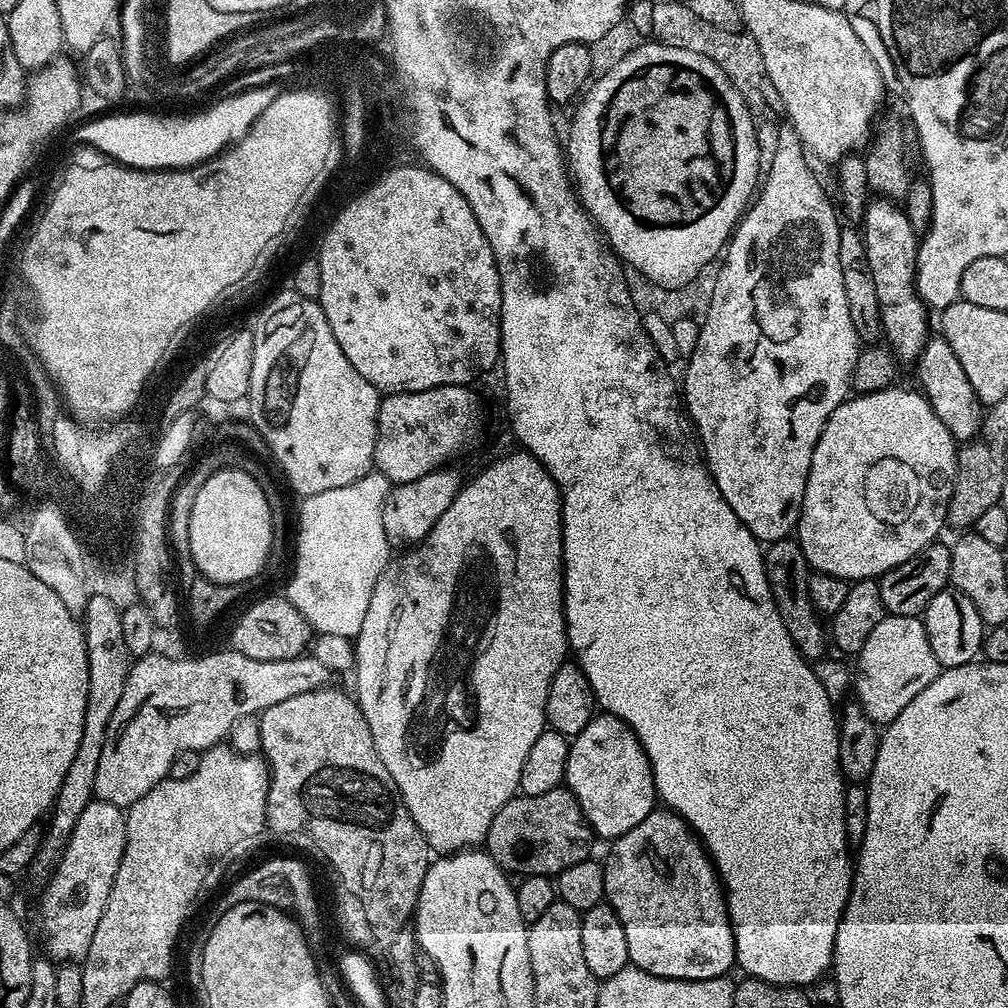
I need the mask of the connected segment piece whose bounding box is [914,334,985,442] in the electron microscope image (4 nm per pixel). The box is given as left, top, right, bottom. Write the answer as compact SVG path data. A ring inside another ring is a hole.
M933 335L922 350L920 359L915 363L916 376L920 379L918 384L919 391L930 402L930 406L940 418L942 422L946 422L946 428L950 430L950 434L958 442L967 442L972 437L977 436L980 432L980 423L984 420L985 409L980 403L978 394L974 394L974 386L970 386L970 378L966 378L966 370L962 370L962 362L958 362L954 349L950 347L950 342L946 342L943 335Z

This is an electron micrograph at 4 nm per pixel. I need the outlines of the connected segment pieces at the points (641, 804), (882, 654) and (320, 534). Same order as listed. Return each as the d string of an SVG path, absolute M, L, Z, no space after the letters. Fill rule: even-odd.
M607 714L593 715L592 721L577 736L571 737L568 746L568 761L564 771L564 784L574 794L586 822L593 833L607 842L614 842L622 834L634 830L654 811L658 804L654 778L650 770L650 762L646 758L646 750L638 742L634 730L626 726L617 716Z
M885 614L882 622L874 626L866 646L855 653L854 700L862 706L864 714L877 726L887 726L930 682L942 671L934 650L930 650L930 638L926 638L924 622L920 616L893 616Z
M378 471L368 472L350 486L337 486L334 490L322 490L322 494L305 496L300 503L300 533L296 536L296 569L288 584L286 597L302 614L311 631L316 634L342 634L354 638L362 630L362 618L366 618L366 606L370 606L370 594L374 594L374 582L390 559L390 545L386 530L382 530L382 506L388 497L390 481Z

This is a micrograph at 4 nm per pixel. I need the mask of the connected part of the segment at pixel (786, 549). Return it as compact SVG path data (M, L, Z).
M792 538L773 540L763 549L763 553L766 578L770 582L770 590L778 606L778 614L786 626L786 634L790 634L794 646L805 660L815 662L825 659L827 652L824 651L830 648L830 632L808 596L810 569L799 543Z

